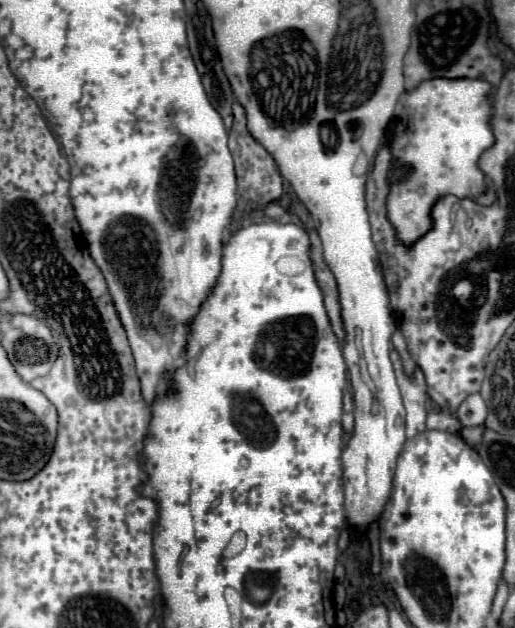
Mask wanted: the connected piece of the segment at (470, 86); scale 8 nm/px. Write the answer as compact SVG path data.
M435 77L435 81L423 81L423 85L417 85L415 89L403 93L401 103L409 111L409 123L401 133L393 135L389 147L393 159L397 159L393 167L399 169L407 165L409 173L407 177L399 177L399 181L389 181L387 195L387 219L391 221L391 225L395 225L395 233L399 233L399 241L403 241L403 245L411 245L415 237L423 237L423 233L431 229L431 205L435 205L439 197L455 195L459 199L475 199L477 195L487 191L487 177L479 169L477 161L481 153L495 143L495 137L491 133L491 117L495 113L489 101L491 87L493 85L489 81L479 79L461 77L455 81L443 81L443 77Z

